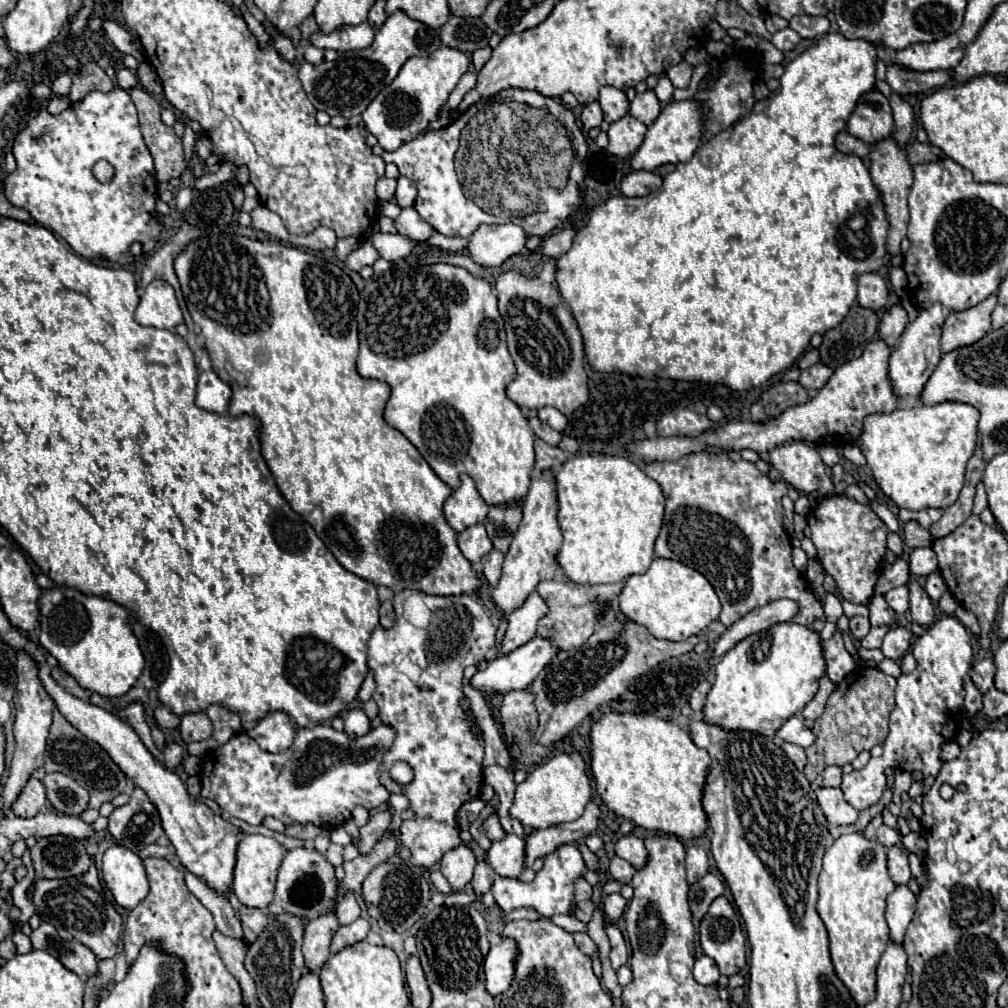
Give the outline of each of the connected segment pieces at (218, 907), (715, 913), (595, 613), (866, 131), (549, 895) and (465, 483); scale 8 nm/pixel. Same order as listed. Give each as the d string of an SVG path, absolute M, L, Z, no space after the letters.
M183 865L179 867L185 875L185 883L187 889L213 913L215 917L215 925L217 929L227 935L227 937L237 937L243 939L243 931L241 931L241 921L237 919L229 899L225 899L223 895L215 895L215 891L211 891L211 887L207 887L207 883L203 883L203 879L199 879L197 875L191 875L191 871L187 871Z
M717 897L709 911L705 913L705 917L701 919L701 927L699 927L699 943L701 943L701 949L707 957L711 957L719 971L727 977L739 973L745 963L747 963L747 949L745 949L745 935L743 935L743 929L741 929L741 919L739 915L735 913L733 905L725 899L725 897Z
M543 581L537 587L537 593L547 601L551 613L539 621L537 635L549 637L559 649L575 649L581 647L599 625L605 621L603 609L617 599L623 589L623 581L613 585L575 585L567 581Z
M873 89L859 99L857 109L847 121L847 131L869 145L879 143L893 133L891 107L879 89Z
M561 845L559 849L555 849L553 853L549 853L545 857L545 865L543 869L535 875L535 879L531 883L521 883L519 879L503 879L503 877L495 877L495 883L491 887L491 893L495 897L495 903L505 911L513 911L519 907L533 907L541 913L541 917L551 917L555 913L567 913L571 899L573 899L573 881L575 877L583 875L587 871L581 853L577 847L573 845Z
M461 475L459 489L455 489L445 501L445 519L457 533L461 533L475 523L483 523L487 509L489 507L477 493L473 479L469 475Z

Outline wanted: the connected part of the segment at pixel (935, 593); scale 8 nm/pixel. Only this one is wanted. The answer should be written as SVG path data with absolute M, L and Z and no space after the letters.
M931 573L929 577L927 577L927 583L925 583L925 591L929 593L929 597L931 597L931 601L935 603L935 601L939 601L939 597L943 595L943 591L947 589L947 585L943 583L943 577L939 575L939 573Z

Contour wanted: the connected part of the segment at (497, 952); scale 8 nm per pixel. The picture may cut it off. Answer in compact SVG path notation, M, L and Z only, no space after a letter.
M501 939L491 947L485 959L485 983L493 997L511 987L511 979L515 979L515 955L519 955L515 939Z

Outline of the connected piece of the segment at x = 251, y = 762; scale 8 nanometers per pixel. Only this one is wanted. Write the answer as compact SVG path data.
M383 723L377 729L369 731L365 737L359 737L355 741L351 741L343 731L335 731L331 725L313 725L299 729L287 751L267 753L261 751L257 743L251 737L247 737L247 733L239 733L231 737L223 747L203 757L201 797L215 801L231 817L243 819L249 825L261 825L265 817L275 817L285 825L313 823L321 829L333 829L347 821L353 807L363 805L369 811L373 811L389 801L387 789L379 783L377 767L381 763L383 751L391 747L393 737L393 727Z

